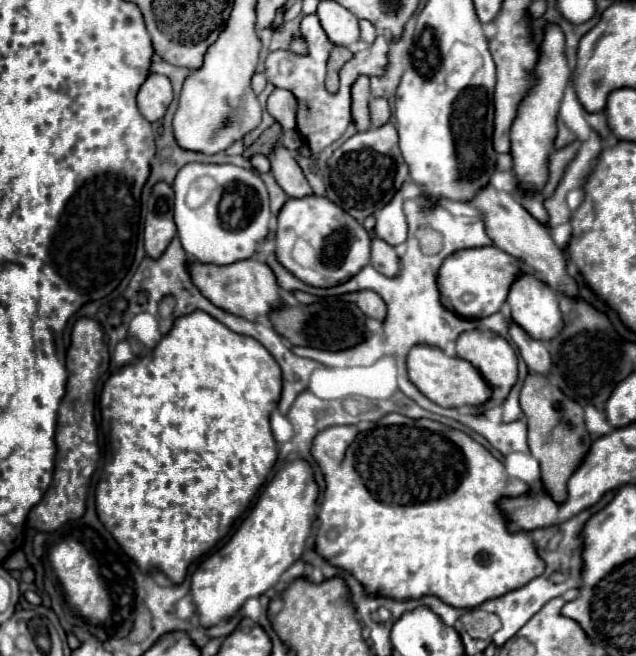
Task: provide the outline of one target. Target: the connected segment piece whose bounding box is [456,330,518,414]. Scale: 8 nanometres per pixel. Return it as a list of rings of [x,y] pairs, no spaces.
[[[468,330],[464,332],[458,340],[456,340],[456,352],[458,352],[458,358],[462,360],[468,360],[480,374],[482,378],[486,380],[486,384],[490,386],[492,390],[492,396],[488,402],[476,406],[476,412],[484,412],[486,408],[492,408],[500,402],[506,400],[510,388],[514,386],[516,378],[518,378],[518,364],[516,364],[516,354],[514,354],[514,348],[498,334],[494,332],[486,332],[486,330]]]

